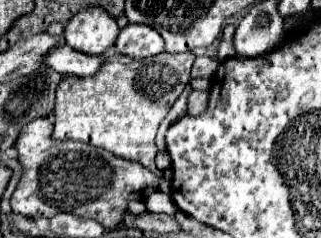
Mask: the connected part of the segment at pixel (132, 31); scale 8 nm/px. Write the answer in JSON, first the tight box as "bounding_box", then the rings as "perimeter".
{"bounding_box":[114,23,164,59],"perimeter":[[[128,23],[124,29],[120,29],[120,35],[118,35],[114,47],[122,55],[130,55],[134,59],[144,59],[144,57],[162,53],[164,39],[152,27]]]}

